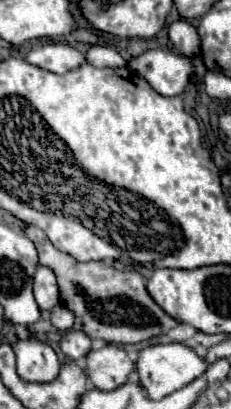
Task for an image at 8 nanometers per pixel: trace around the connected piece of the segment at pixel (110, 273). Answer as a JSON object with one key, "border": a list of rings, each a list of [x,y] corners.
{"border":[[[28,226],[26,236],[34,242],[40,264],[54,270],[60,286],[60,300],[76,316],[76,330],[110,344],[136,344],[160,336],[178,324],[150,298],[146,282],[138,272],[118,272],[104,262],[76,262],[72,256],[56,250],[48,236],[36,226]]]}

